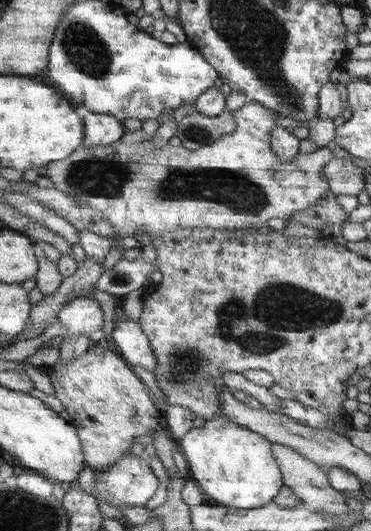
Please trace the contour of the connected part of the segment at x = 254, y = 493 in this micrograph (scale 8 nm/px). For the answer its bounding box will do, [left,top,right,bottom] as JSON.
[179,417,285,510]

